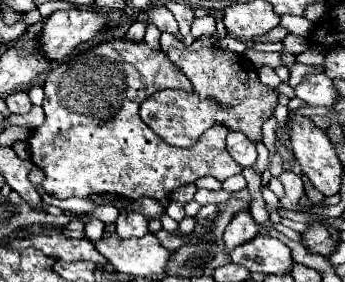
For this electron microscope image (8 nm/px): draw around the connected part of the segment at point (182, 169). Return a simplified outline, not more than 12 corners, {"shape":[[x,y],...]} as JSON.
{"shape":[[112,38],[46,74],[28,144],[54,198],[162,200],[240,174],[224,126],[194,146],[140,118],[190,80]]}

